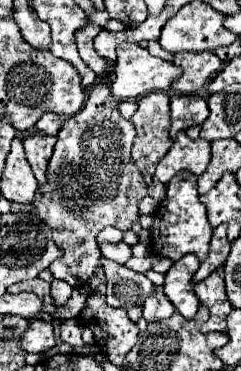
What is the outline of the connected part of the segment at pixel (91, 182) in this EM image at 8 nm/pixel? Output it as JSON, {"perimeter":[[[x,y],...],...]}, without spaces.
{"perimeter":[[[90,22],[75,31],[79,55],[95,73],[99,73],[99,81],[91,87],[91,95],[87,95],[81,111],[65,119],[47,167],[47,183],[45,187],[39,187],[35,195],[35,215],[53,229],[53,241],[63,251],[63,257],[53,261],[49,271],[55,279],[63,279],[71,287],[77,287],[77,277],[93,275],[101,257],[97,249],[99,231],[107,225],[129,231],[131,225],[139,221],[139,201],[147,195],[145,181],[131,159],[135,127],[121,117],[117,101],[109,91],[113,65],[99,57],[93,46],[95,32],[101,30]]]}

